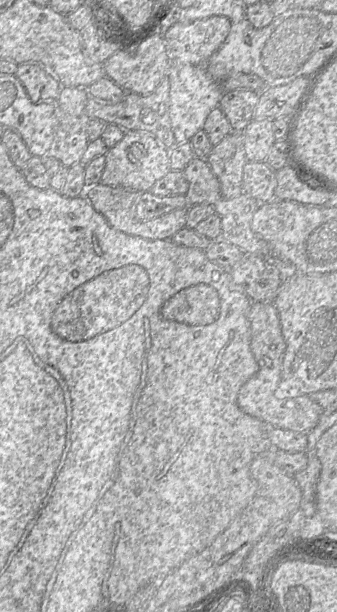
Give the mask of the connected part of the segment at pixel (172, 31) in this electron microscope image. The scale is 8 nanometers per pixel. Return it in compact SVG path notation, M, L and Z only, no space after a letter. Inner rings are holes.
M225 16L195 21L178 21L164 35L171 66L208 67L213 54L221 47L231 29Z

